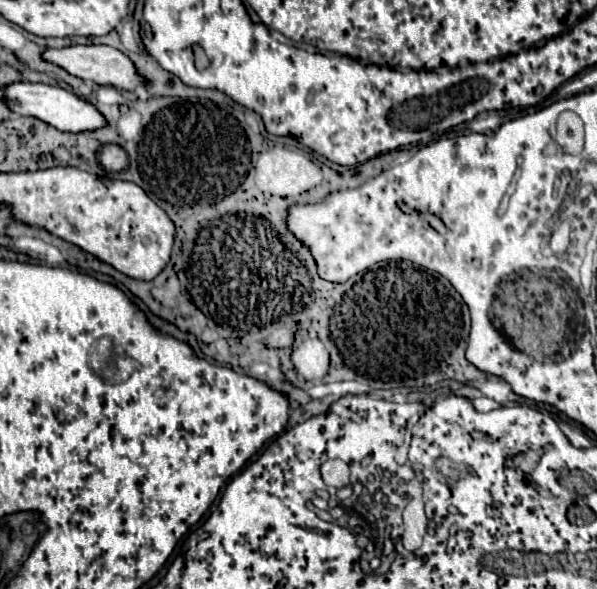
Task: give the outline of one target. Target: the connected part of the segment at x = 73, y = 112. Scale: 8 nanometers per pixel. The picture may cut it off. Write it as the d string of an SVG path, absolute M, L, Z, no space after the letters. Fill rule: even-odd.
M11 82L1 88L3 90L3 102L9 106L11 112L21 116L33 116L39 118L57 130L63 132L85 132L85 130L97 130L105 126L105 118L97 112L97 108L89 102L83 102L73 92L59 88L59 86L47 86L47 84L35 84L35 82Z

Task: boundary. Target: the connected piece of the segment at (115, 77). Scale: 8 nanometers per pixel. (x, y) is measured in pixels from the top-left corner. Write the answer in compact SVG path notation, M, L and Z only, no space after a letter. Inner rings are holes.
M65 46L65 48L45 48L41 52L41 58L67 70L69 74L77 76L77 78L83 78L83 80L93 80L97 84L111 84L119 90L135 90L137 86L141 86L143 78L137 74L135 66L131 64L131 60L111 48L111 46Z

